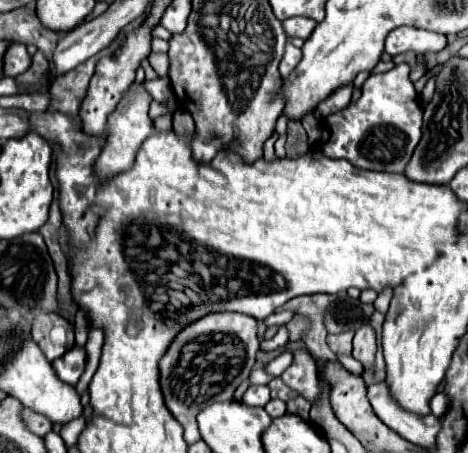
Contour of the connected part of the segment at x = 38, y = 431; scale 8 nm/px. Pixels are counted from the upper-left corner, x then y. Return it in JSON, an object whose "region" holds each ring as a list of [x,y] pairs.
{"region":[[[25,407],[21,409],[21,419],[23,419],[23,423],[27,423],[27,429],[31,429],[39,437],[45,437],[53,427],[53,423],[47,421],[47,417],[43,417],[41,413],[35,413],[31,409],[25,409]]]}

